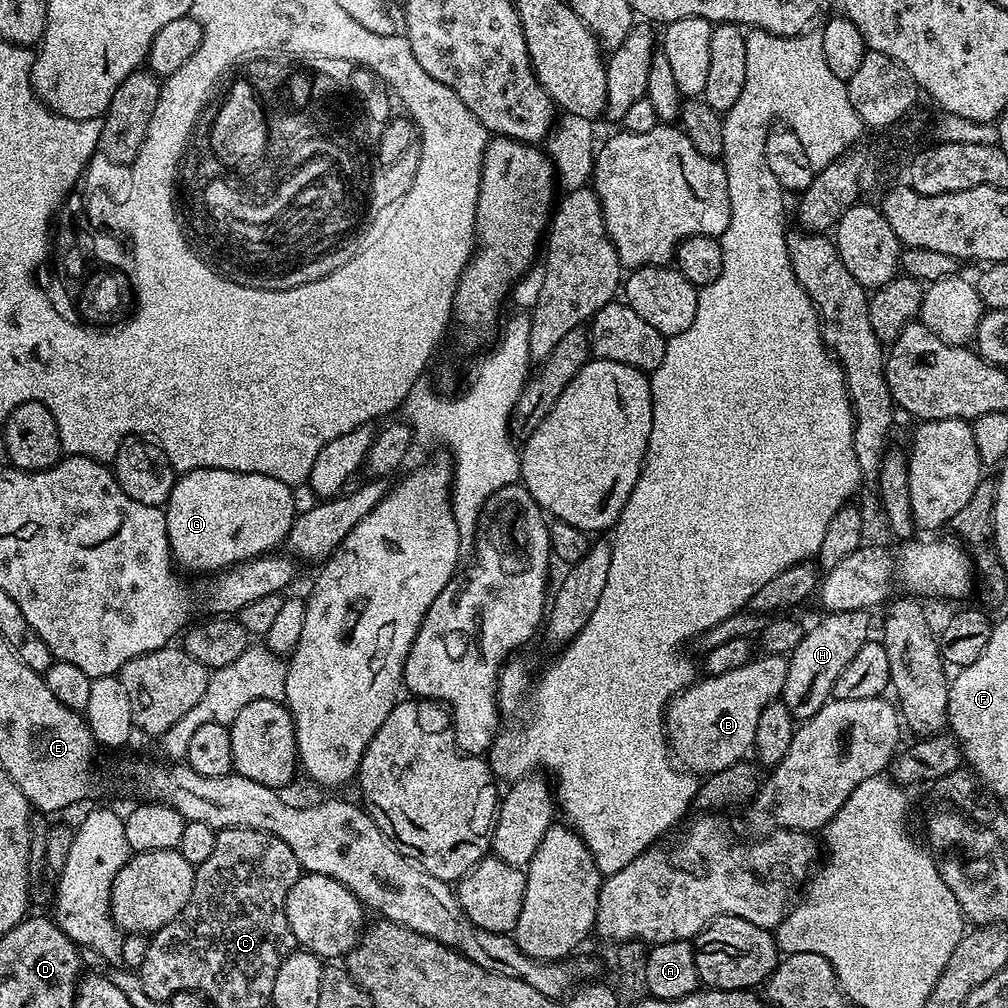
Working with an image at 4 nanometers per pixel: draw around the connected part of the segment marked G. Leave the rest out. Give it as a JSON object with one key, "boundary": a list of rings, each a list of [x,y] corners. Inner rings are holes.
{"boundary":[[[217,468],[183,473],[163,509],[173,561],[181,569],[207,574],[279,549],[298,515],[293,489],[286,482],[266,474]]]}

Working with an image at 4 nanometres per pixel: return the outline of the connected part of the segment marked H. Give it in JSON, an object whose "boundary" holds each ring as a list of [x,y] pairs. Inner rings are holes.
{"boundary":[[[867,611],[830,612],[821,615],[821,620],[805,631],[797,648],[787,657],[789,670],[786,673],[782,699],[797,721],[809,720],[833,699],[832,687],[836,684],[838,674],[846,670],[850,658],[854,658],[854,654],[858,654],[858,650],[862,650],[862,646],[873,635],[872,620],[868,616],[871,615]]]}

